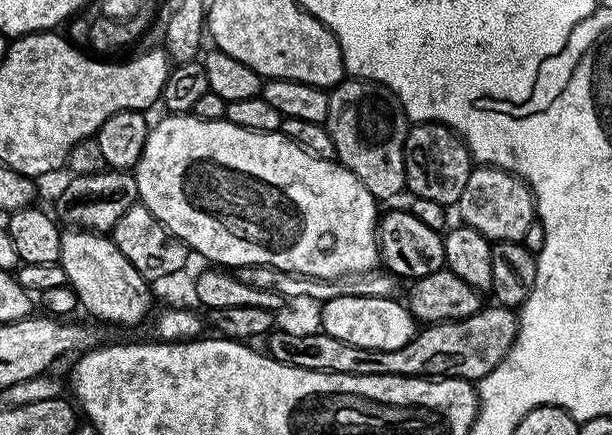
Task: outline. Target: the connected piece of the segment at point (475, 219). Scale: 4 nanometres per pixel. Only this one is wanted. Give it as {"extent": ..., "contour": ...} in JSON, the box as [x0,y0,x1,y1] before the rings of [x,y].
{"extent":[454,165,536,243],"contour":[[[485,165],[473,169],[454,210],[455,213],[460,213],[459,221],[463,225],[474,228],[474,232],[478,232],[491,243],[524,242],[528,229],[534,226],[536,218],[536,204],[532,201],[532,191],[527,185],[506,170]]]}

